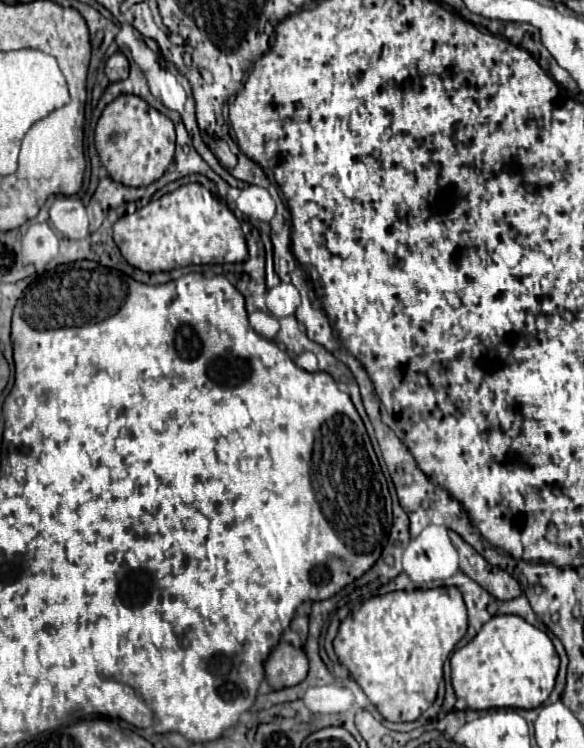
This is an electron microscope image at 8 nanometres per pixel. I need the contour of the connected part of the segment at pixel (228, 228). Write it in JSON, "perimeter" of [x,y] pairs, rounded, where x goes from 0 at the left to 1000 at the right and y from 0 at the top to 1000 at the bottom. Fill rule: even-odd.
{"perimeter":[[[317,246],[293,259],[276,262],[265,270],[255,270],[228,286],[214,286],[193,299],[193,321],[207,334],[207,342],[231,358],[245,364],[283,364],[296,358],[313,358],[327,353],[389,353],[389,350],[420,350],[425,342],[420,316],[413,298],[389,273],[368,265],[344,246]]]}

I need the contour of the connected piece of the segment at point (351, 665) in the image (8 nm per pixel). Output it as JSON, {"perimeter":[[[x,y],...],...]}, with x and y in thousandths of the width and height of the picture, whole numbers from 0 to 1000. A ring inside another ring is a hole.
{"perimeter":[[[738,786],[704,791],[666,791],[639,797],[618,807],[615,816],[601,818],[580,837],[570,856],[577,880],[594,890],[608,912],[622,920],[632,939],[666,965],[707,965],[714,963],[745,936],[752,912],[759,909],[759,885],[779,866],[779,861],[800,845],[800,816],[783,786]]]}

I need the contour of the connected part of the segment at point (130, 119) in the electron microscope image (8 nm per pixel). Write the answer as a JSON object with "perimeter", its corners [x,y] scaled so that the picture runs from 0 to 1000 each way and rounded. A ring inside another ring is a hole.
{"perimeter":[[[211,126],[176,147],[163,171],[163,198],[190,241],[214,249],[255,249],[279,235],[296,214],[300,171],[286,155],[262,147],[238,128]]]}

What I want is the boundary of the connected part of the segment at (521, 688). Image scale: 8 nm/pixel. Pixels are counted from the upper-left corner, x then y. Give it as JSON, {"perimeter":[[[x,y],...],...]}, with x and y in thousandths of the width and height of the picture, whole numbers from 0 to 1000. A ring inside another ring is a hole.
{"perimeter":[[[885,822],[842,824],[803,861],[779,869],[772,877],[772,914],[779,930],[793,933],[807,949],[920,947],[940,933],[950,917],[954,896],[957,896],[957,877],[940,850]]]}

